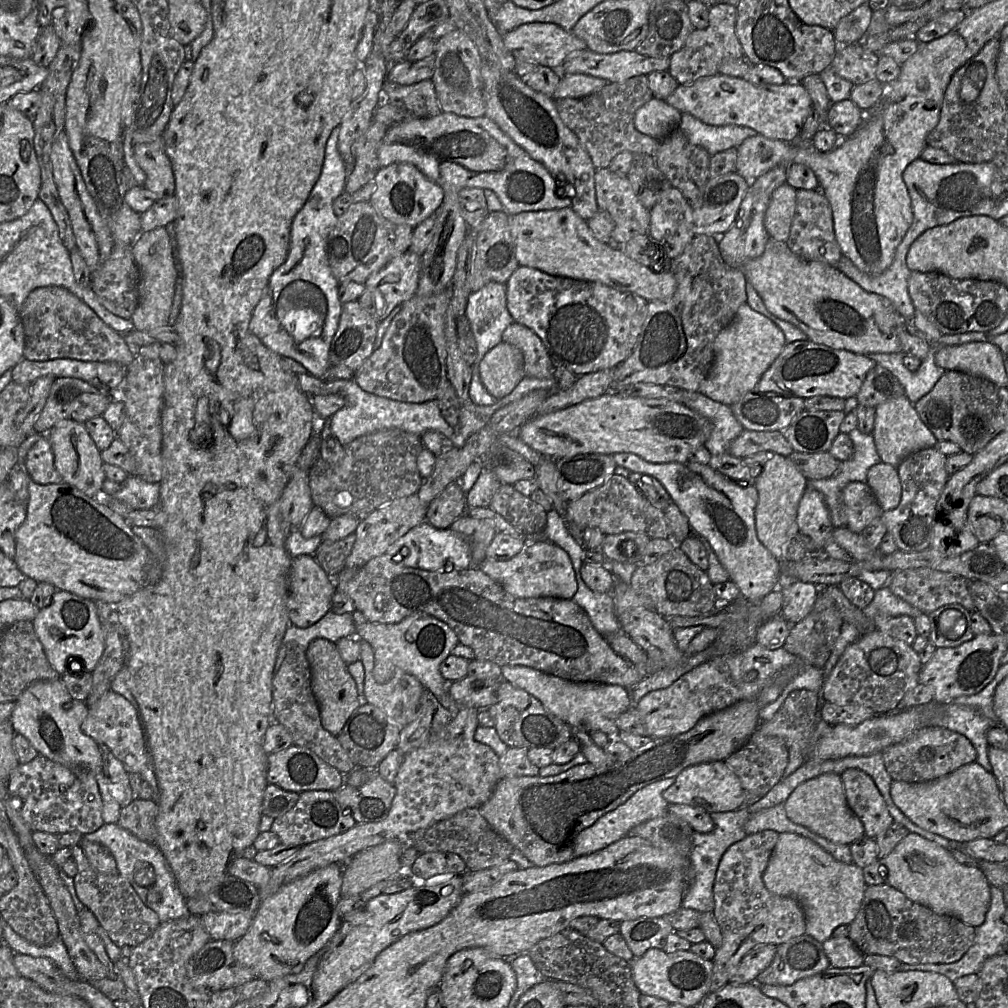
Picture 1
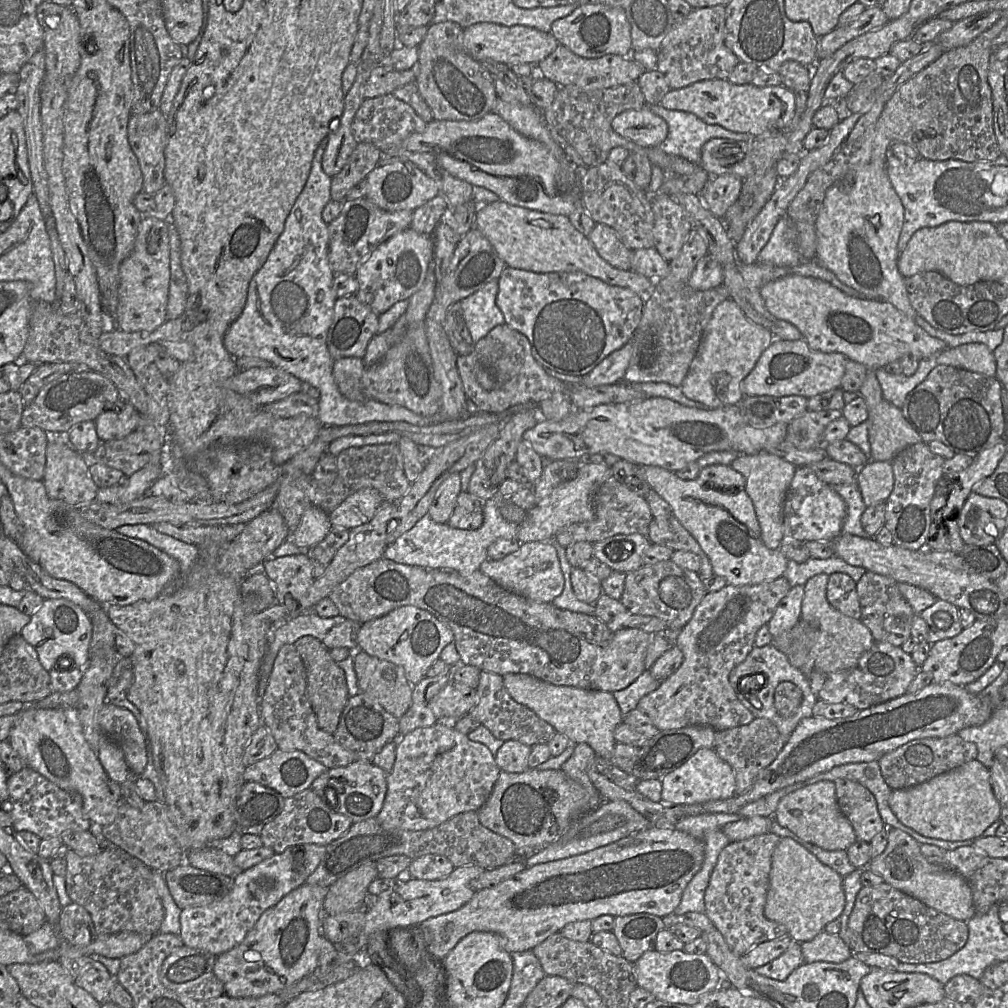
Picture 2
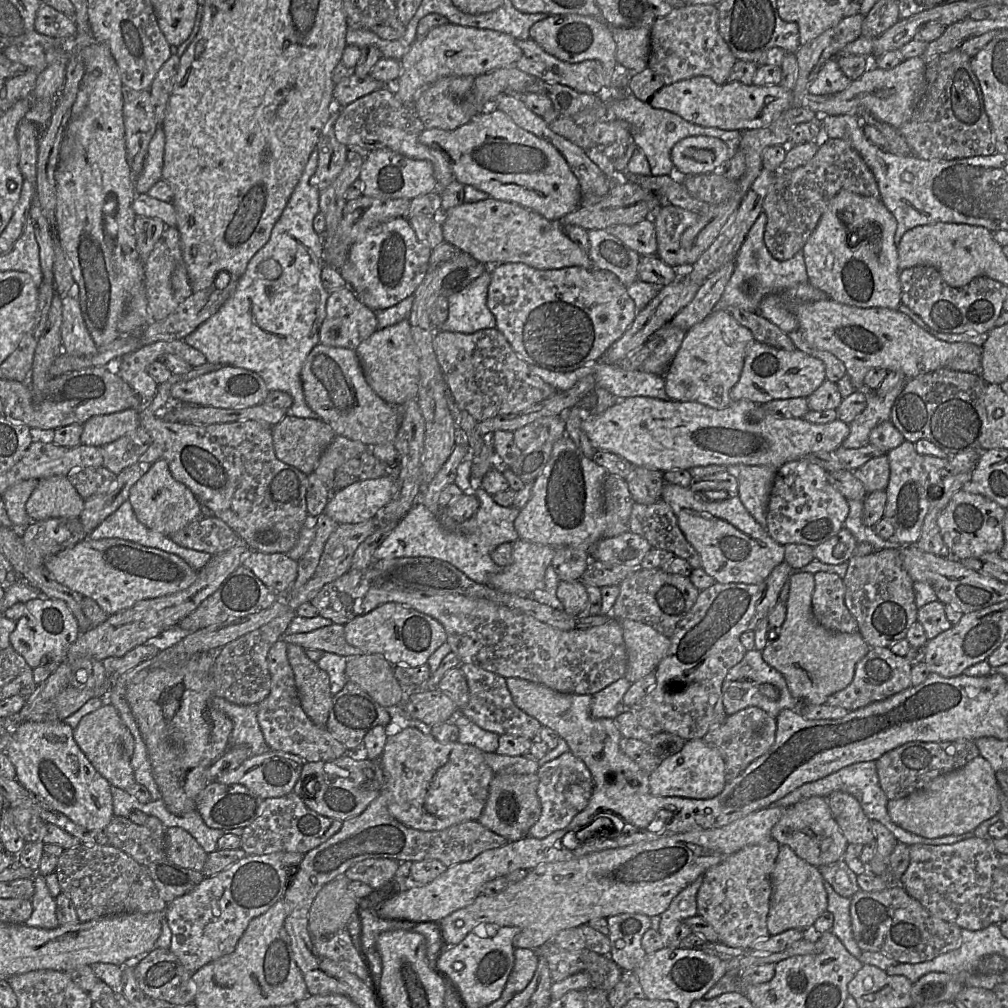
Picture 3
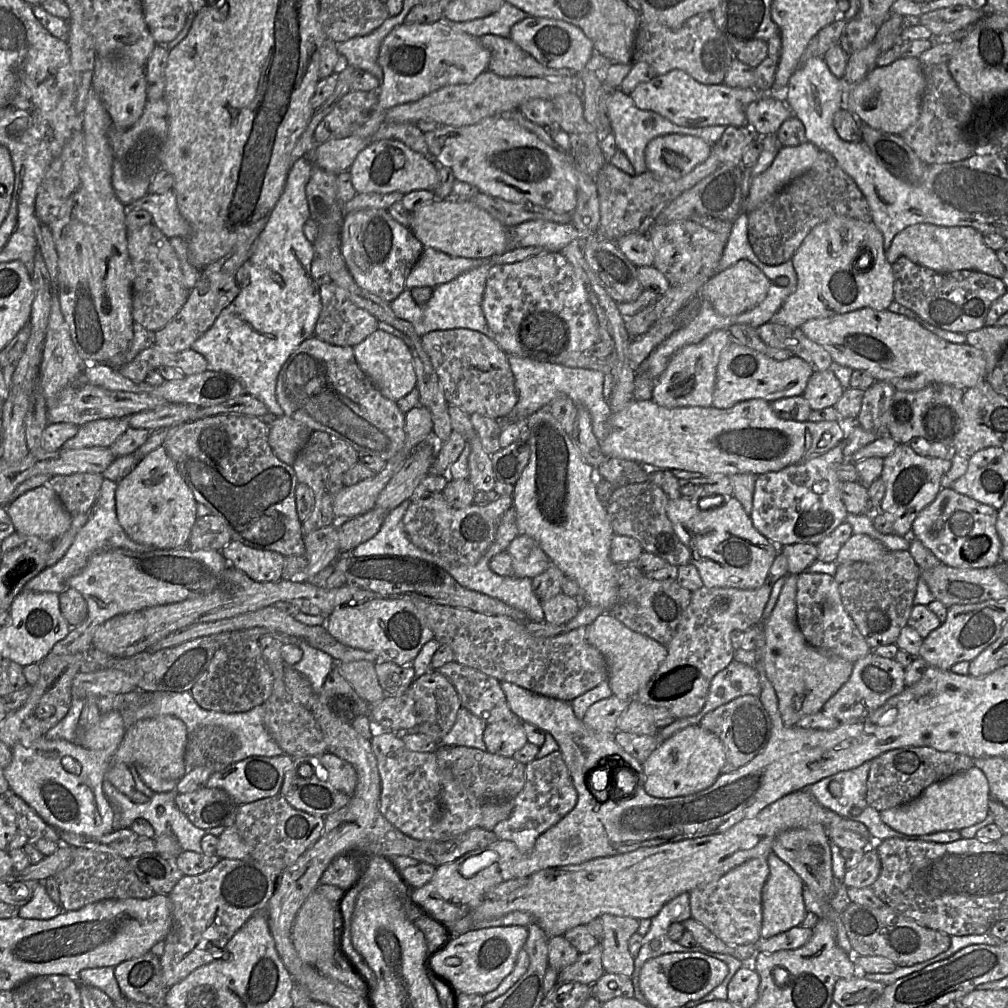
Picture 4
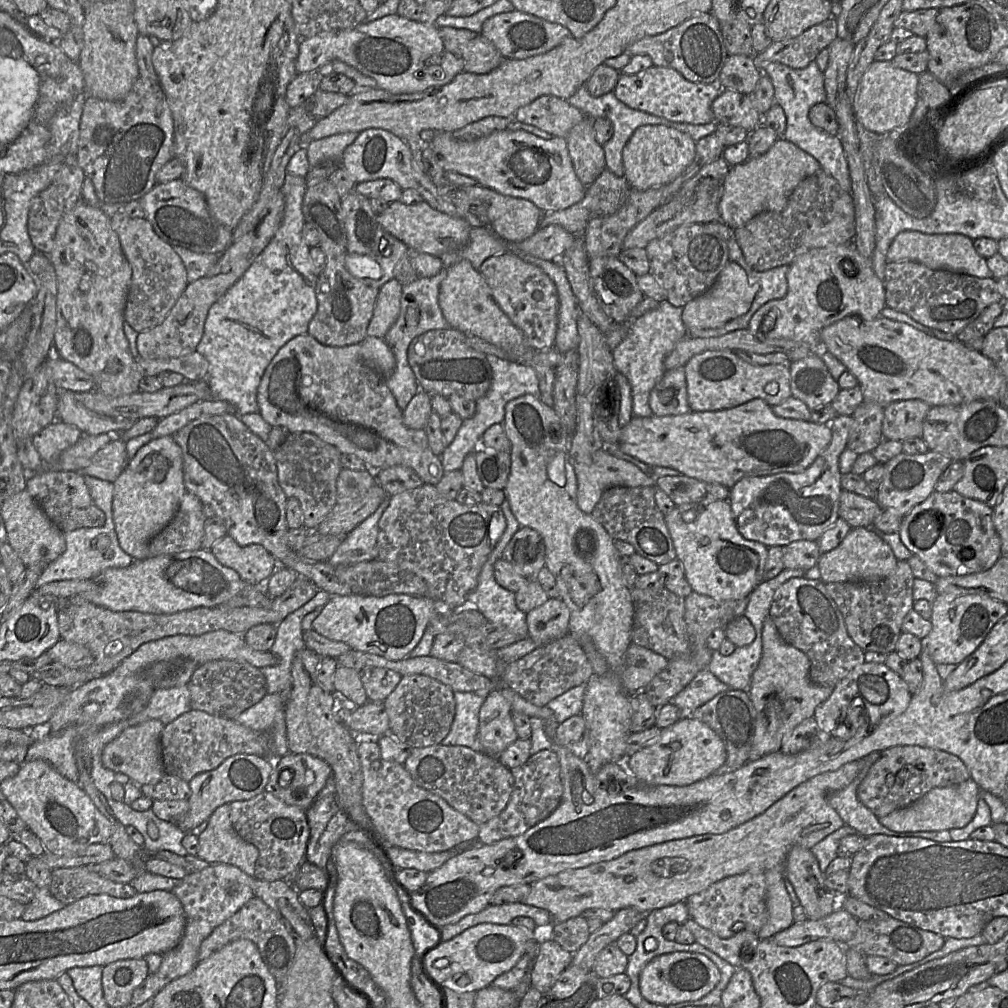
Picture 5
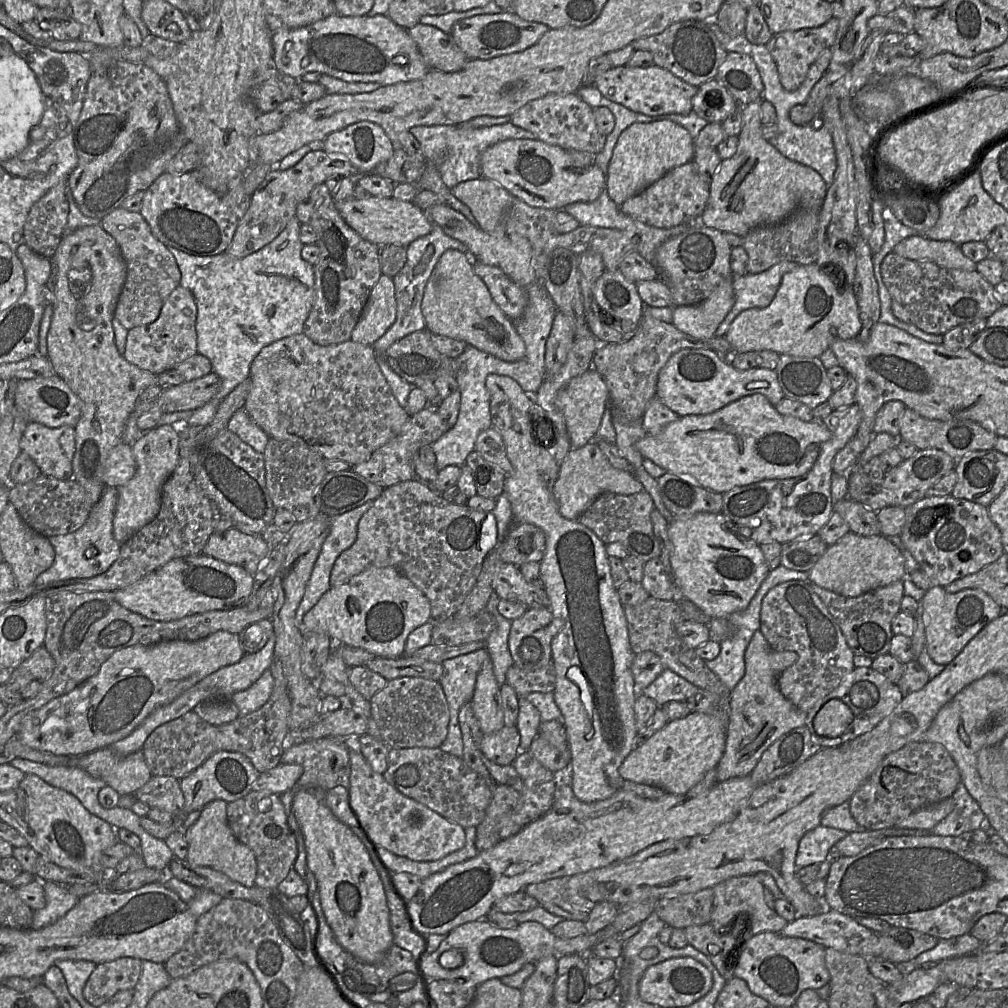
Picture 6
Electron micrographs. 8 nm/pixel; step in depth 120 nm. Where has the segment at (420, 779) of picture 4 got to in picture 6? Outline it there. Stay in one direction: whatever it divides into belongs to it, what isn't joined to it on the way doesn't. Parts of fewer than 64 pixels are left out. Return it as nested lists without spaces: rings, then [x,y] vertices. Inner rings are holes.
[[[358,735],[347,736],[350,749],[349,805],[360,828],[376,846],[415,861],[434,861],[461,849],[466,842],[465,828],[447,820],[425,805],[403,795],[375,772],[359,750]]]

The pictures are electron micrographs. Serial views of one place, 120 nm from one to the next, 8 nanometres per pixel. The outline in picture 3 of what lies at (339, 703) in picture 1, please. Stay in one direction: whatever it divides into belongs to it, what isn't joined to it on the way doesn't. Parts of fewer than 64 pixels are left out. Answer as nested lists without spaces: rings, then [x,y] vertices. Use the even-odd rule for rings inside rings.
[[[287,645],[287,658],[294,673],[301,707],[314,724],[326,727],[332,701],[329,676],[308,658],[302,646]]]

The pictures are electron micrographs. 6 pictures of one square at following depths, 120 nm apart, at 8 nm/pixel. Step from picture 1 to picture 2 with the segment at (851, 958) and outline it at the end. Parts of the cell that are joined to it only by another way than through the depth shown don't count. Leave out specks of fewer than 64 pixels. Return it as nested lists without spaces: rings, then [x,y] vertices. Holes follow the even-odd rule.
[[[820,932],[814,939],[801,943],[801,950],[806,963],[832,962],[840,963],[853,952],[838,934]]]

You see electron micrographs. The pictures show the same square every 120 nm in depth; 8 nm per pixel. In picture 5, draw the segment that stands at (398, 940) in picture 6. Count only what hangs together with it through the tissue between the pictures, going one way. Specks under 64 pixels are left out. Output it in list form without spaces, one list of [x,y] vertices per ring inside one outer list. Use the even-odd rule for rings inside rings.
[[[397,891],[397,893],[406,917],[416,956],[420,956],[425,949],[434,943],[438,930],[407,903],[401,892]]]

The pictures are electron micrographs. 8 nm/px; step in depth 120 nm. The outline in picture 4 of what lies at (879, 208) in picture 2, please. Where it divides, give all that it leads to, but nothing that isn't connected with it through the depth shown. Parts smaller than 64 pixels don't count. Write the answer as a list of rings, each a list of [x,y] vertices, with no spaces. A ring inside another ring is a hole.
[[[833,216],[809,232],[791,261],[797,274],[797,287],[772,316],[771,323],[800,328],[812,319],[864,307],[886,310],[894,301],[892,264],[886,258],[883,235],[873,222]],[[860,256],[861,269],[856,265]]]

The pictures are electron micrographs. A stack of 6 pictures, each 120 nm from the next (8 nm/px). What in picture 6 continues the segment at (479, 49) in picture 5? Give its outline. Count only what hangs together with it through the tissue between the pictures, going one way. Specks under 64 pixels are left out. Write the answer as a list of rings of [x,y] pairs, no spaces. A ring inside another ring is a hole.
[[[420,23],[407,30],[430,69],[457,72],[470,60],[449,33]]]

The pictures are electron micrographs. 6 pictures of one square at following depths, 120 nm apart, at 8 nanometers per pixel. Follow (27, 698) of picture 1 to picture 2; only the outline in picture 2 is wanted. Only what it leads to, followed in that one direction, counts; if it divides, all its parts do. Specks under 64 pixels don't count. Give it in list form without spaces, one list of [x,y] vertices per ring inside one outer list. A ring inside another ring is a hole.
[[[24,707],[21,718],[10,731],[8,740],[27,767],[62,789],[79,793],[83,798],[83,811],[92,823],[101,826],[113,823],[121,806],[120,786],[110,779],[85,738],[77,707],[58,709]]]

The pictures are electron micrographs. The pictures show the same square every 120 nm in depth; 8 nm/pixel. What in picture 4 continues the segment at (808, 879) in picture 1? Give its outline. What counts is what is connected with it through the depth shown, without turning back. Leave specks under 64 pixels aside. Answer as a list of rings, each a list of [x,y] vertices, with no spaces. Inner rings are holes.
[[[772,851],[767,856],[769,875],[762,889],[761,939],[768,939],[800,926],[807,914],[803,899],[804,884],[797,873]]]

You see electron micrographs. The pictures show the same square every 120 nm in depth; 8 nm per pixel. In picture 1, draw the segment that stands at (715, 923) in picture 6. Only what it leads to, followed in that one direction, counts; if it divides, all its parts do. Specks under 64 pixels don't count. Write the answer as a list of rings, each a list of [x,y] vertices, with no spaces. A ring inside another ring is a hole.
[[[773,830],[747,835],[743,840],[732,844],[721,858],[713,886],[715,905],[712,913],[721,929],[722,943],[717,948],[713,959],[709,993],[715,992],[730,983],[730,978],[735,973],[742,958],[751,950],[761,945],[773,944],[779,946],[792,938],[805,934],[806,922],[800,904],[793,898],[771,893],[763,882],[763,873],[768,866],[778,837],[779,833]]]

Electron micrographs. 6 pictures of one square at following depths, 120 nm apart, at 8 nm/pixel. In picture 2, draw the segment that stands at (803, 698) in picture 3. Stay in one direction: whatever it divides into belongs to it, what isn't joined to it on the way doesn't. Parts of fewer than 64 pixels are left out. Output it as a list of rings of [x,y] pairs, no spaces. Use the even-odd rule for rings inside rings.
[[[817,574],[804,585],[801,619],[814,628],[808,652],[813,658],[813,670],[828,675],[853,667],[874,644],[870,630],[861,622],[833,608],[826,597],[829,575]]]

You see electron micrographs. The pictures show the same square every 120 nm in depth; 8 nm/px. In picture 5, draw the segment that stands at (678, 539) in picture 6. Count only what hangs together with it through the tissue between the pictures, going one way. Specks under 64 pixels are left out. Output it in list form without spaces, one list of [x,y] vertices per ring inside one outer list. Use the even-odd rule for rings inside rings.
[[[729,501],[674,506],[665,515],[665,522],[676,559],[682,562],[685,577],[693,592],[716,600],[740,600],[748,597],[762,582],[768,547],[747,540],[739,533]]]

